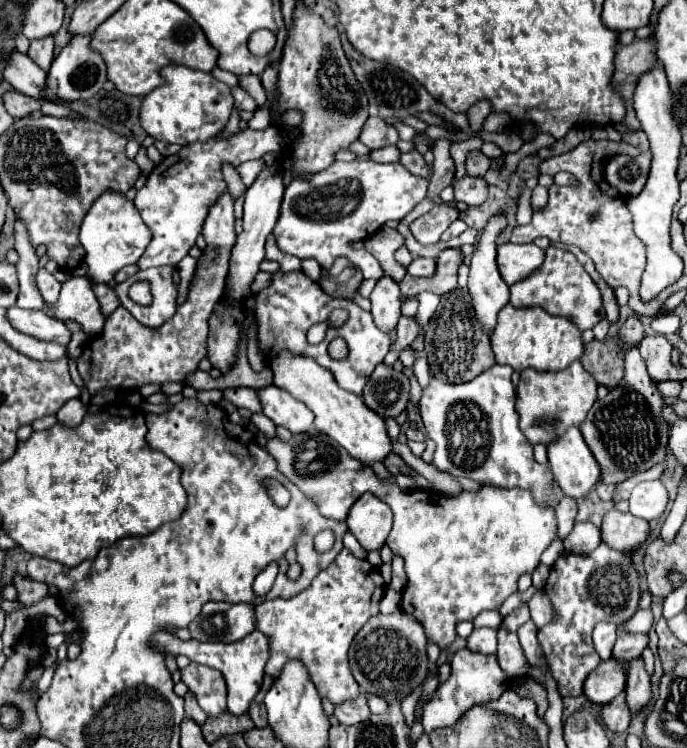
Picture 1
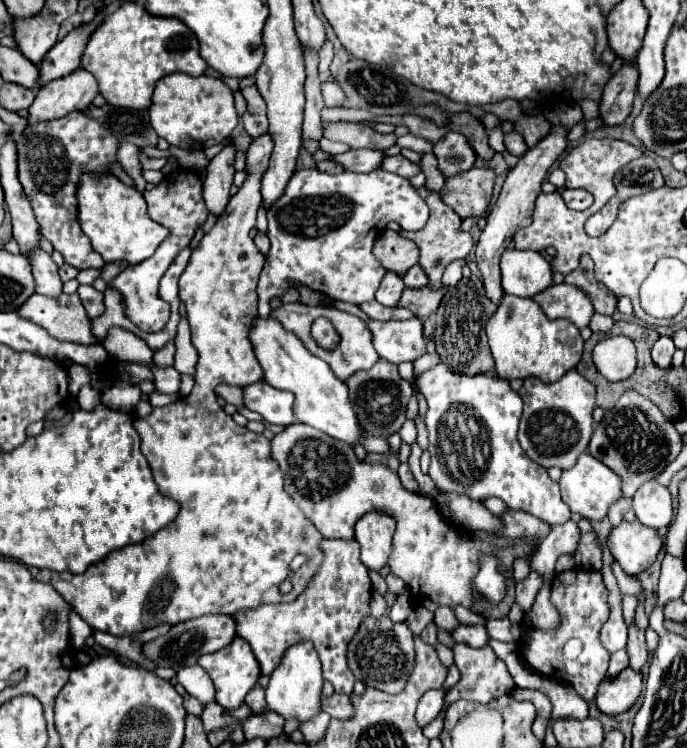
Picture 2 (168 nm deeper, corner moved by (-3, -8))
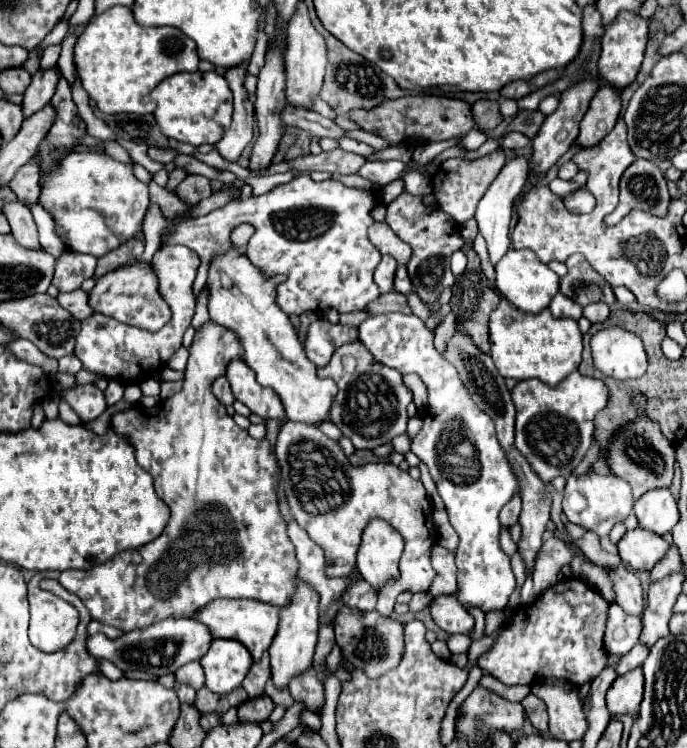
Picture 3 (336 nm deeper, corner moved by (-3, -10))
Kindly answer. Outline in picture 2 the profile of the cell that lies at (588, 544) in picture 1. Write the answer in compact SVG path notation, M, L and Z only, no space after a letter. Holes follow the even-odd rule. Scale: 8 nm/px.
M603 542L603 580L605 580L607 590L609 590L611 616L605 622L605 626L601 628L601 642L609 652L617 652L617 650L623 650L627 644L627 624L623 620L623 610L621 610L623 594L617 586L613 572L611 572L611 562L613 562L613 556L609 554L609 550Z

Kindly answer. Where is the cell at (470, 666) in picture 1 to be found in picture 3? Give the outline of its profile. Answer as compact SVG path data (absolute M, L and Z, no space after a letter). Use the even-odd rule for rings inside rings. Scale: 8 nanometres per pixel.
M453 634L453 636L449 636L447 646L449 646L451 654L467 654L467 650L469 650L469 646L471 646L471 638L469 638L469 636Z

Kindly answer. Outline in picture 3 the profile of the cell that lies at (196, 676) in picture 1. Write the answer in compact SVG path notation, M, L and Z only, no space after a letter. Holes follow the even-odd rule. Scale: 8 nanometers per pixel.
M191 662L191 664L183 666L183 668L179 668L175 672L175 678L177 678L177 682L187 684L187 686L191 686L195 690L201 690L205 686L205 674L203 674L203 668L201 668L199 662Z

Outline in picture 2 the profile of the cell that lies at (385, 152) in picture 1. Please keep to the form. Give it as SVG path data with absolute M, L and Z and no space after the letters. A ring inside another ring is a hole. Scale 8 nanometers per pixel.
M349 150L345 154L331 156L331 160L341 164L347 172L371 172L379 168L383 156L385 154L381 150Z

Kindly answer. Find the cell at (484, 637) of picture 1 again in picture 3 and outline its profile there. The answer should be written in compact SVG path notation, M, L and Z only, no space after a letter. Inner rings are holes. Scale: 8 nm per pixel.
M441 596L431 602L431 616L447 634L469 636L475 628L475 618L455 602L455 596Z

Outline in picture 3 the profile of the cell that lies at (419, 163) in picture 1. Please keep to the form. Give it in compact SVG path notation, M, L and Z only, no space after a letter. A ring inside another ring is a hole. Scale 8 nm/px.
M369 160L361 166L359 174L367 180L371 180L375 186L385 186L385 184L391 184L393 180L401 178L405 170L405 164L403 162L397 162L397 160Z

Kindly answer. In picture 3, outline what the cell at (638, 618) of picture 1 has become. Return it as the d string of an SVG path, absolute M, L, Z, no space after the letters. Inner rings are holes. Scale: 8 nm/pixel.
M636 644L627 654L622 656L618 662L618 675L623 675L636 667L642 666L649 655L649 646L645 644Z

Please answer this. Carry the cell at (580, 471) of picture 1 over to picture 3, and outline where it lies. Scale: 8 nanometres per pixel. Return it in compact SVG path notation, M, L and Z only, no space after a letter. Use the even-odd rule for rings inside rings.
M587 472L583 476L569 474L563 490L563 512L567 514L569 522L589 532L595 532L597 536L607 536L615 522L625 520L633 510L633 502L635 500L631 496L629 484L615 474L597 474L597 472L595 474Z

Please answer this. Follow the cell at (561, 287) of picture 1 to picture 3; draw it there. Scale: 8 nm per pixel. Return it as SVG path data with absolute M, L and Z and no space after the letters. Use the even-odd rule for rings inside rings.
M561 292L555 294L555 298L549 304L549 310L555 318L573 318L573 320L579 320L581 312L583 312L583 308L579 304L575 304L575 300L567 298Z

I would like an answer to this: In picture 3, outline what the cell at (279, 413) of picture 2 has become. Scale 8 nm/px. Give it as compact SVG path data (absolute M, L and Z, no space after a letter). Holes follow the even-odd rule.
M235 360L227 368L227 380L233 388L233 394L239 402L243 402L253 414L265 420L283 420L283 404L273 390L267 390L257 384L255 372L243 362Z

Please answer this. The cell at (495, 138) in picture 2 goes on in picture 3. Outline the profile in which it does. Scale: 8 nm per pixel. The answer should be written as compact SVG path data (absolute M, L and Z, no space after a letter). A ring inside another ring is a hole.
M499 100L499 112L503 118L513 118L519 112L517 102L515 100Z

